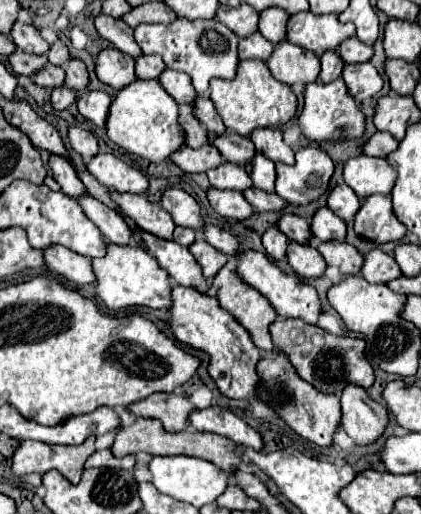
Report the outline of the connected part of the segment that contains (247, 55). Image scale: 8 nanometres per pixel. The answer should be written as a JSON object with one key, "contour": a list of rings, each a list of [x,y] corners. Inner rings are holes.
{"contour":[[[258,31],[254,35],[248,35],[246,39],[238,41],[238,59],[262,59],[266,61],[270,53],[274,51],[274,45],[266,41]]]}

